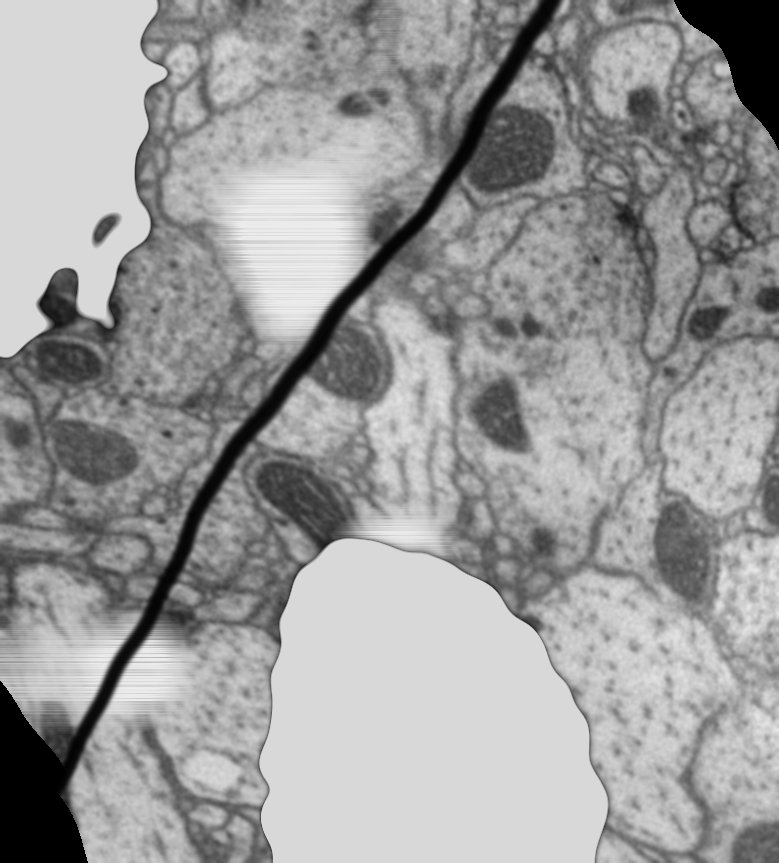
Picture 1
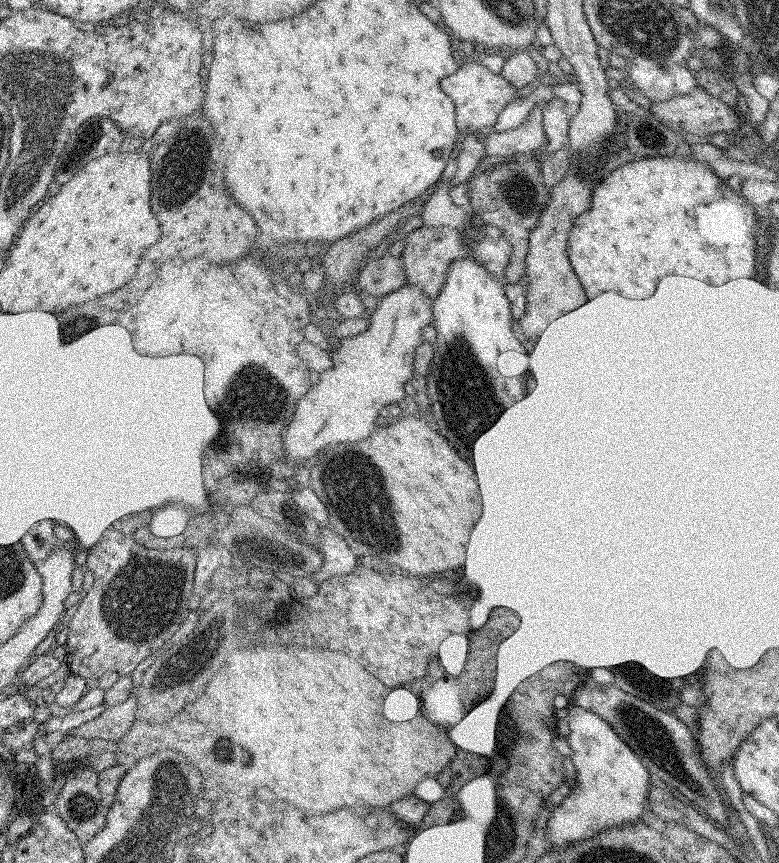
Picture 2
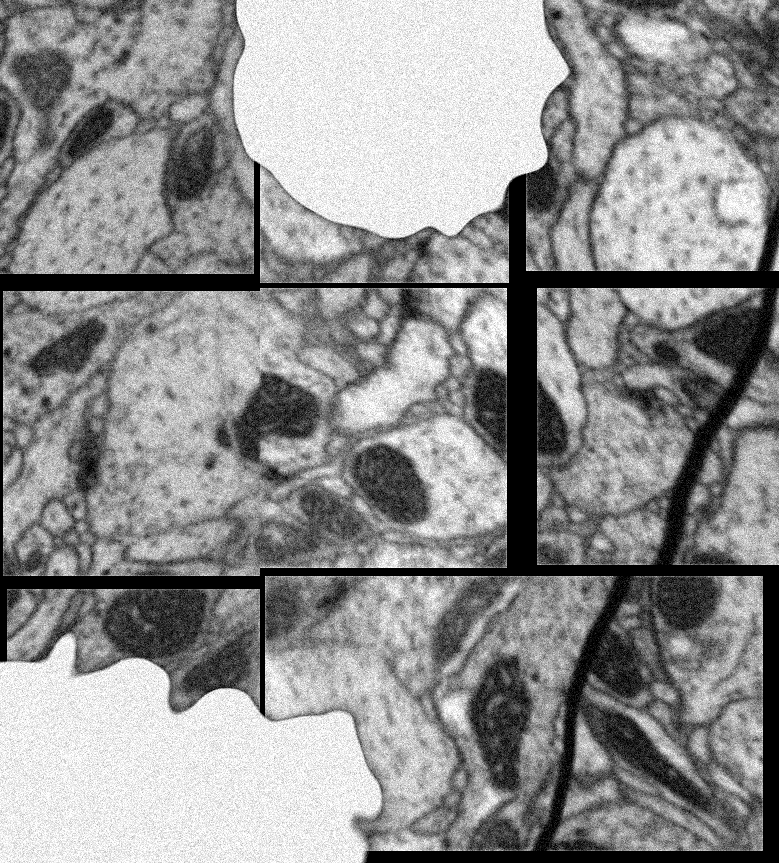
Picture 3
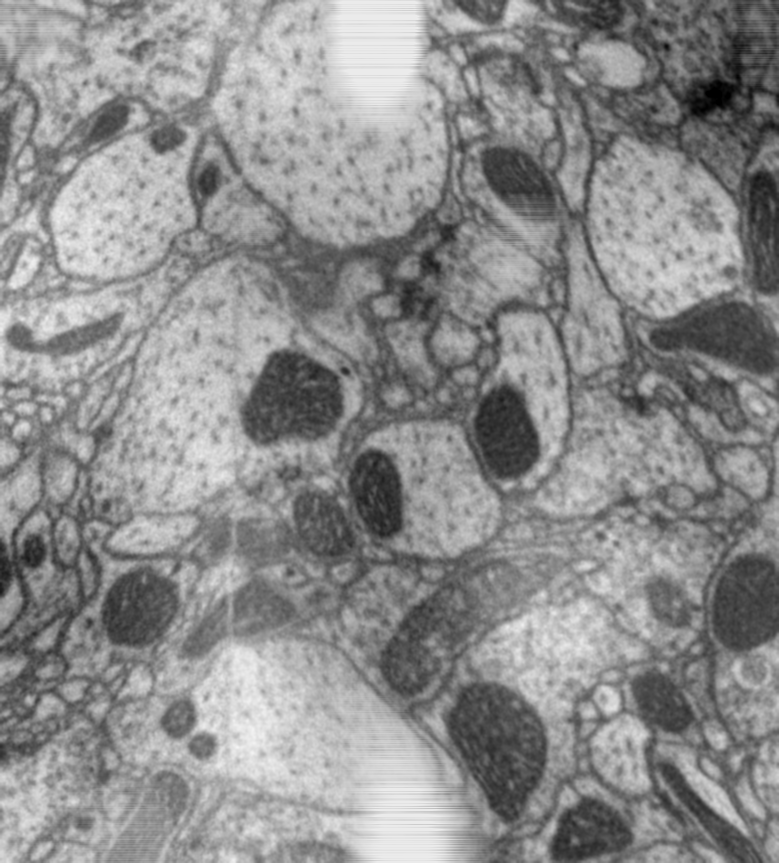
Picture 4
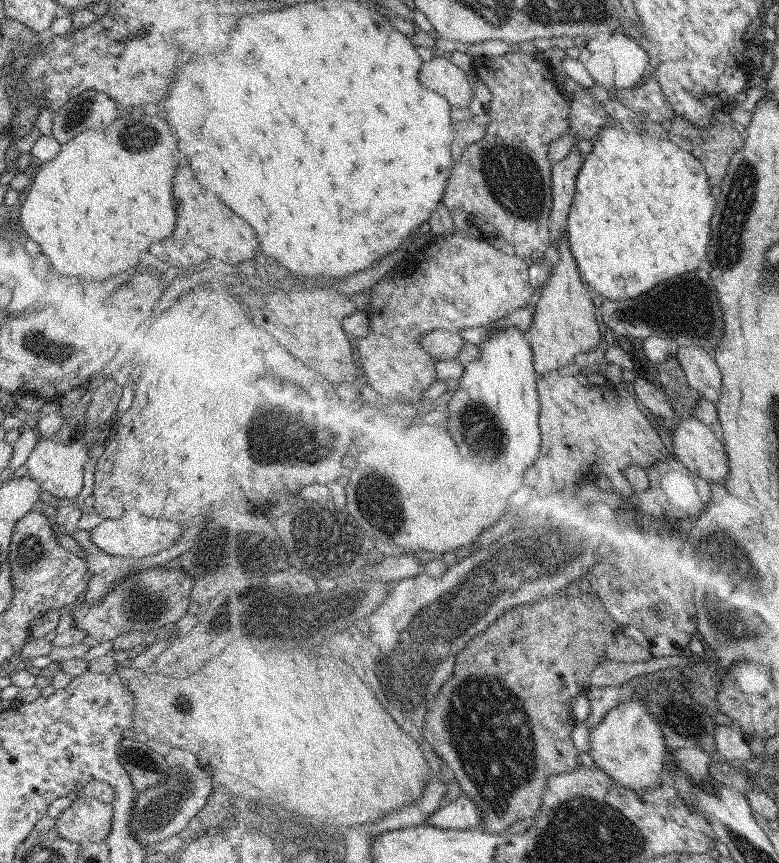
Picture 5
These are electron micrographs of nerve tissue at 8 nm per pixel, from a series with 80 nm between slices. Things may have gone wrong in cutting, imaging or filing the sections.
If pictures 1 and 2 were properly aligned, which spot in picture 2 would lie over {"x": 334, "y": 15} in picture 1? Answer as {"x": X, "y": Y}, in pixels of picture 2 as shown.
{"x": 217, "y": 842}

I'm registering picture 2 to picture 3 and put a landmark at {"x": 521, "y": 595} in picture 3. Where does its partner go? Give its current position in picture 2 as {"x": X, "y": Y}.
{"x": 511, "y": 623}

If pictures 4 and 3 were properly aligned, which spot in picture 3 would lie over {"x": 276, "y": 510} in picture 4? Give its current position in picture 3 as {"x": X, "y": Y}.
{"x": 278, "y": 509}

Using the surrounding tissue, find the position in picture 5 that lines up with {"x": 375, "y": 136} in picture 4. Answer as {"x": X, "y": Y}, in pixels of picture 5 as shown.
{"x": 361, "y": 148}

